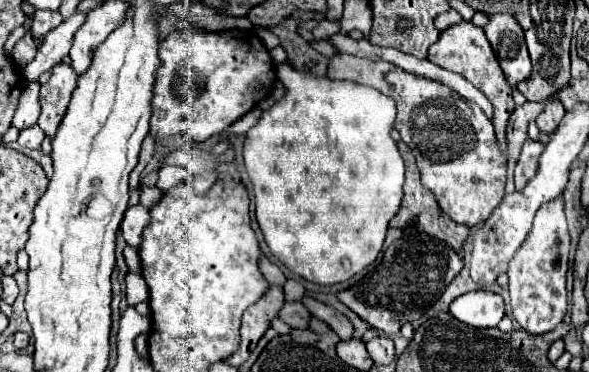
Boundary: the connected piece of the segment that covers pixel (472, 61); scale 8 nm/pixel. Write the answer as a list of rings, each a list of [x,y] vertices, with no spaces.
[[[466,21],[448,27],[446,31],[440,33],[440,39],[428,49],[428,61],[436,63],[444,69],[450,69],[454,73],[464,75],[476,89],[480,89],[488,97],[488,101],[494,107],[492,125],[496,129],[496,139],[498,139],[500,147],[506,149],[506,123],[508,123],[508,117],[514,109],[512,87],[506,83],[506,77],[504,77],[504,73],[498,65],[498,59],[496,59],[486,35],[484,35],[484,29],[476,27],[474,23],[466,23]]]

